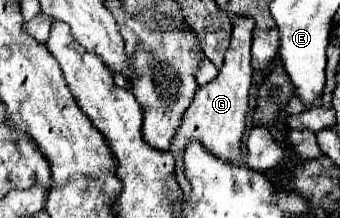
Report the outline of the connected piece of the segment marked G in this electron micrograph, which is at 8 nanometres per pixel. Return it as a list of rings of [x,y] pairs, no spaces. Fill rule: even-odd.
[[[232,17],[232,25],[234,25],[232,43],[226,51],[222,69],[218,71],[218,75],[212,83],[196,89],[196,95],[194,95],[190,107],[186,109],[182,123],[176,131],[176,137],[172,139],[172,145],[170,145],[170,151],[176,159],[176,179],[184,191],[184,199],[188,199],[192,187],[184,175],[182,155],[184,155],[184,149],[192,141],[204,143],[204,149],[222,161],[232,163],[240,157],[240,145],[242,145],[242,137],[244,137],[244,129],[246,129],[246,113],[248,113],[248,91],[252,85],[252,73],[254,73],[252,65],[250,65],[250,45],[252,45],[254,23],[248,17]]]

